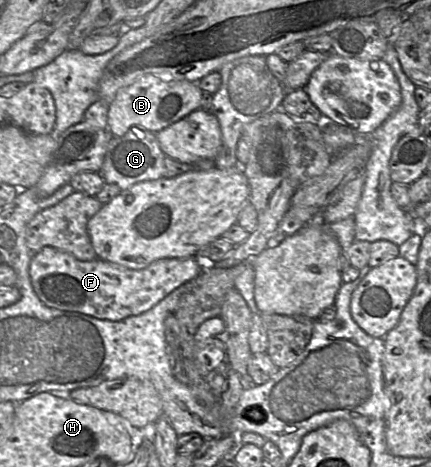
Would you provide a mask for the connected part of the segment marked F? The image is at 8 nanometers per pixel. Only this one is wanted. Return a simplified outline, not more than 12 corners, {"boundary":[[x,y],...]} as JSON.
{"boundary":[[33,253],[43,304],[109,321],[145,313],[201,271]]}

